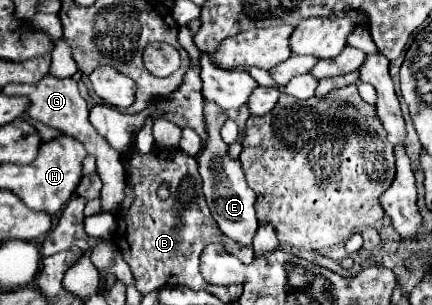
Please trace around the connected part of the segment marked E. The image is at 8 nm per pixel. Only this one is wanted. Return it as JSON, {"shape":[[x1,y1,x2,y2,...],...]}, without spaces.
{"shape":[[205,102,205,120,207,120,207,132,209,140,205,150,201,150,197,162,199,162,199,174,203,178,203,192,207,198,207,204,211,208,211,214,215,222,219,224,221,232,229,236,231,240,237,240,243,246,253,244,253,236,257,232,257,216,255,216,255,192,247,186,245,174,239,160,231,160,227,156,227,144,219,136,219,128,227,120,225,110,221,110,213,102]]}

